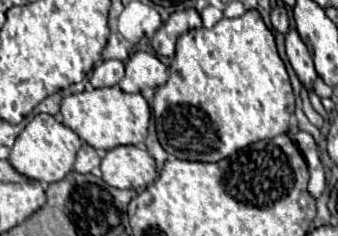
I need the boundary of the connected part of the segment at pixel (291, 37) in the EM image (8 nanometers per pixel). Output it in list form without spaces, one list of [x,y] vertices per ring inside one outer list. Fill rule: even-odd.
[[[294,28],[286,34],[286,54],[288,54],[288,60],[294,68],[294,72],[298,74],[300,82],[310,90],[312,82],[316,78],[316,70],[314,70],[314,64],[312,64],[306,44],[302,42],[302,38],[298,36],[298,32]]]

